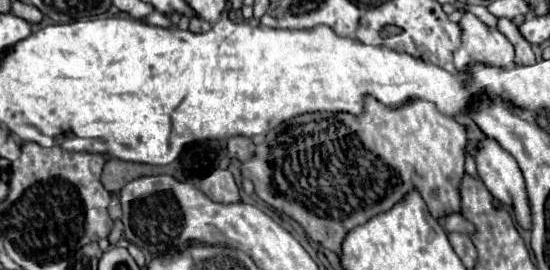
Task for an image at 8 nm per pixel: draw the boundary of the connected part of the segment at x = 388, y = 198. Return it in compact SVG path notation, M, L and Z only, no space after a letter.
M368 96L360 116L346 112L308 112L278 124L256 144L254 156L242 162L240 172L250 178L258 198L296 220L314 242L340 254L342 240L352 228L390 210L412 186L420 190L434 218L460 212L458 186L464 174L464 146L464 126L452 116L444 116L432 102L408 100L400 108L384 108L384 104Z

